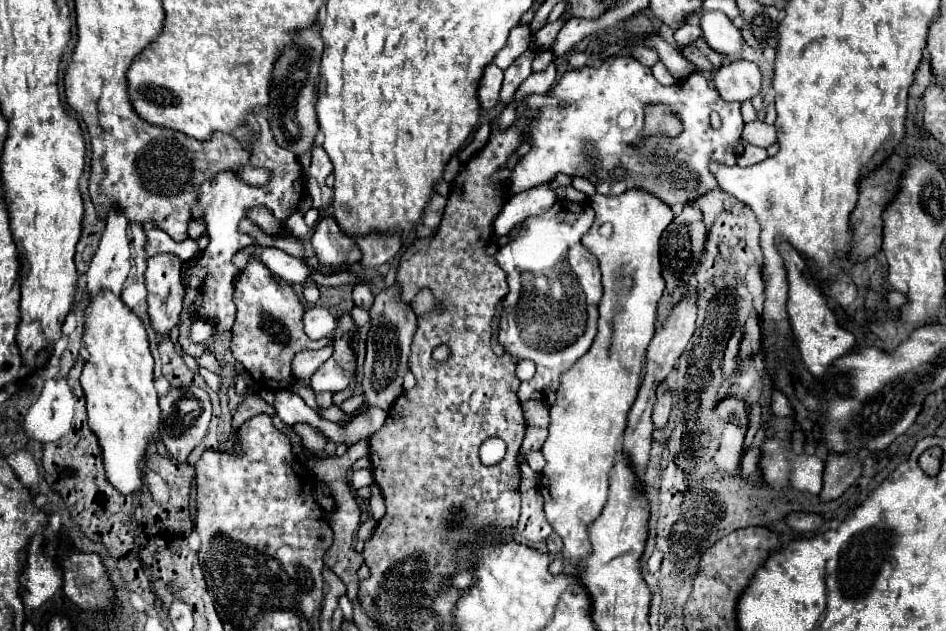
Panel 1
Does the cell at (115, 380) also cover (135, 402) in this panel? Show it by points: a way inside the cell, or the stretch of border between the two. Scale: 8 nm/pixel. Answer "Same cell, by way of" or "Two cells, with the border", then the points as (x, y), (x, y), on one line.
Same cell, by way of (120, 391)

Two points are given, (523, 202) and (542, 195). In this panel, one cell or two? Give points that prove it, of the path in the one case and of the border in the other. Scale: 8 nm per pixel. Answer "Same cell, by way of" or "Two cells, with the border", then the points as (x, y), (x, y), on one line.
Same cell, by way of (532, 197)

